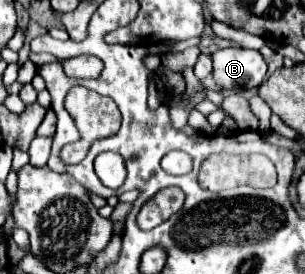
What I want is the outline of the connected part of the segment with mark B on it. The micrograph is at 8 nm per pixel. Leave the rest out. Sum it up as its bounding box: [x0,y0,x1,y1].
[212,48,266,90]

